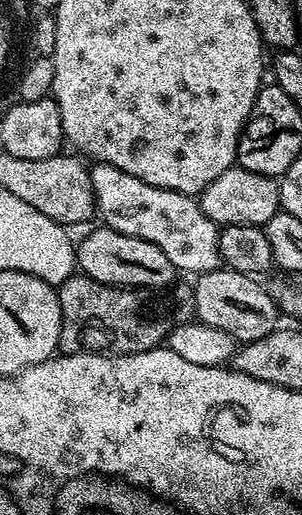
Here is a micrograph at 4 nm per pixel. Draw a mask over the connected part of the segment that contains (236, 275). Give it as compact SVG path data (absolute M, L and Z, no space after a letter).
M220 266L214 268L212 272L202 273L196 280L199 281L193 284L193 291L195 294L195 316L198 323L208 324L215 326L217 330L223 330L225 334L231 336L232 341L246 342L265 338L265 334L275 331L280 323L281 313L275 306L275 299L266 287L262 288L258 284L260 281L256 277L247 276L243 272L235 272L226 266Z

